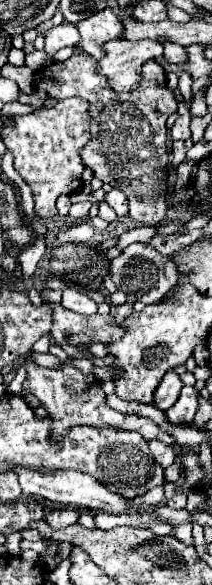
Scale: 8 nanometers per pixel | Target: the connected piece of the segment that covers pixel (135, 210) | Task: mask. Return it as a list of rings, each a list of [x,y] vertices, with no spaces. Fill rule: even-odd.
[[[74,52],[66,62],[54,62],[46,66],[46,82],[36,74],[36,88],[30,96],[20,94],[22,104],[40,108],[48,98],[62,100],[70,96],[80,96],[90,102],[90,118],[94,130],[94,142],[82,150],[82,160],[92,168],[94,176],[104,184],[118,188],[126,194],[130,206],[130,218],[140,224],[156,226],[162,222],[168,210],[168,170],[170,170],[170,150],[168,150],[168,130],[166,120],[176,112],[178,102],[166,86],[166,72],[154,60],[142,66],[142,82],[132,92],[114,92],[106,78],[94,72],[94,58],[82,52]]]

